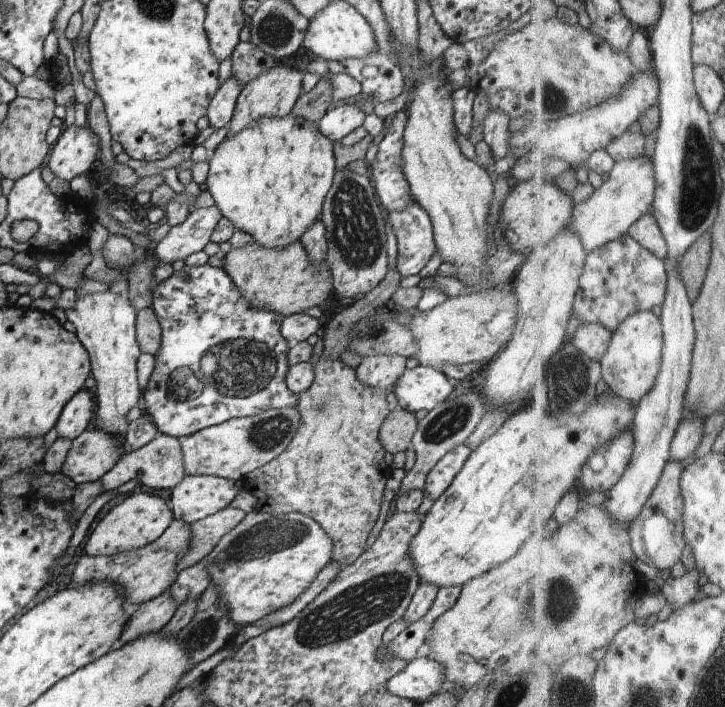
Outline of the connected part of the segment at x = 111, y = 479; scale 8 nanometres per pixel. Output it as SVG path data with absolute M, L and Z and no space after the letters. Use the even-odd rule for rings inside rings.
M158 433L147 446L124 454L119 462L102 479L99 480L103 491L113 491L130 480L139 480L140 484L152 490L174 489L185 478L183 470L183 453L175 437Z

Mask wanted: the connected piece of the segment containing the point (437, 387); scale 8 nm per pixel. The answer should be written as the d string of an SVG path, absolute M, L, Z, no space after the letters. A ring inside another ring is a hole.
M418 365L405 370L393 394L398 400L398 408L415 414L419 410L432 411L443 404L454 394L455 385L442 371Z

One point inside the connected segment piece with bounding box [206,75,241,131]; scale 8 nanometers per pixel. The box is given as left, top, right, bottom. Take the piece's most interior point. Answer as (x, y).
(221, 108)

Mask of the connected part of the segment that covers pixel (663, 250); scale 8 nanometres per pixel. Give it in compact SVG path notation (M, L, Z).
M654 213L644 216L639 223L631 229L633 238L636 238L646 248L651 249L659 258L666 259L669 256L669 243L661 228L660 222Z

